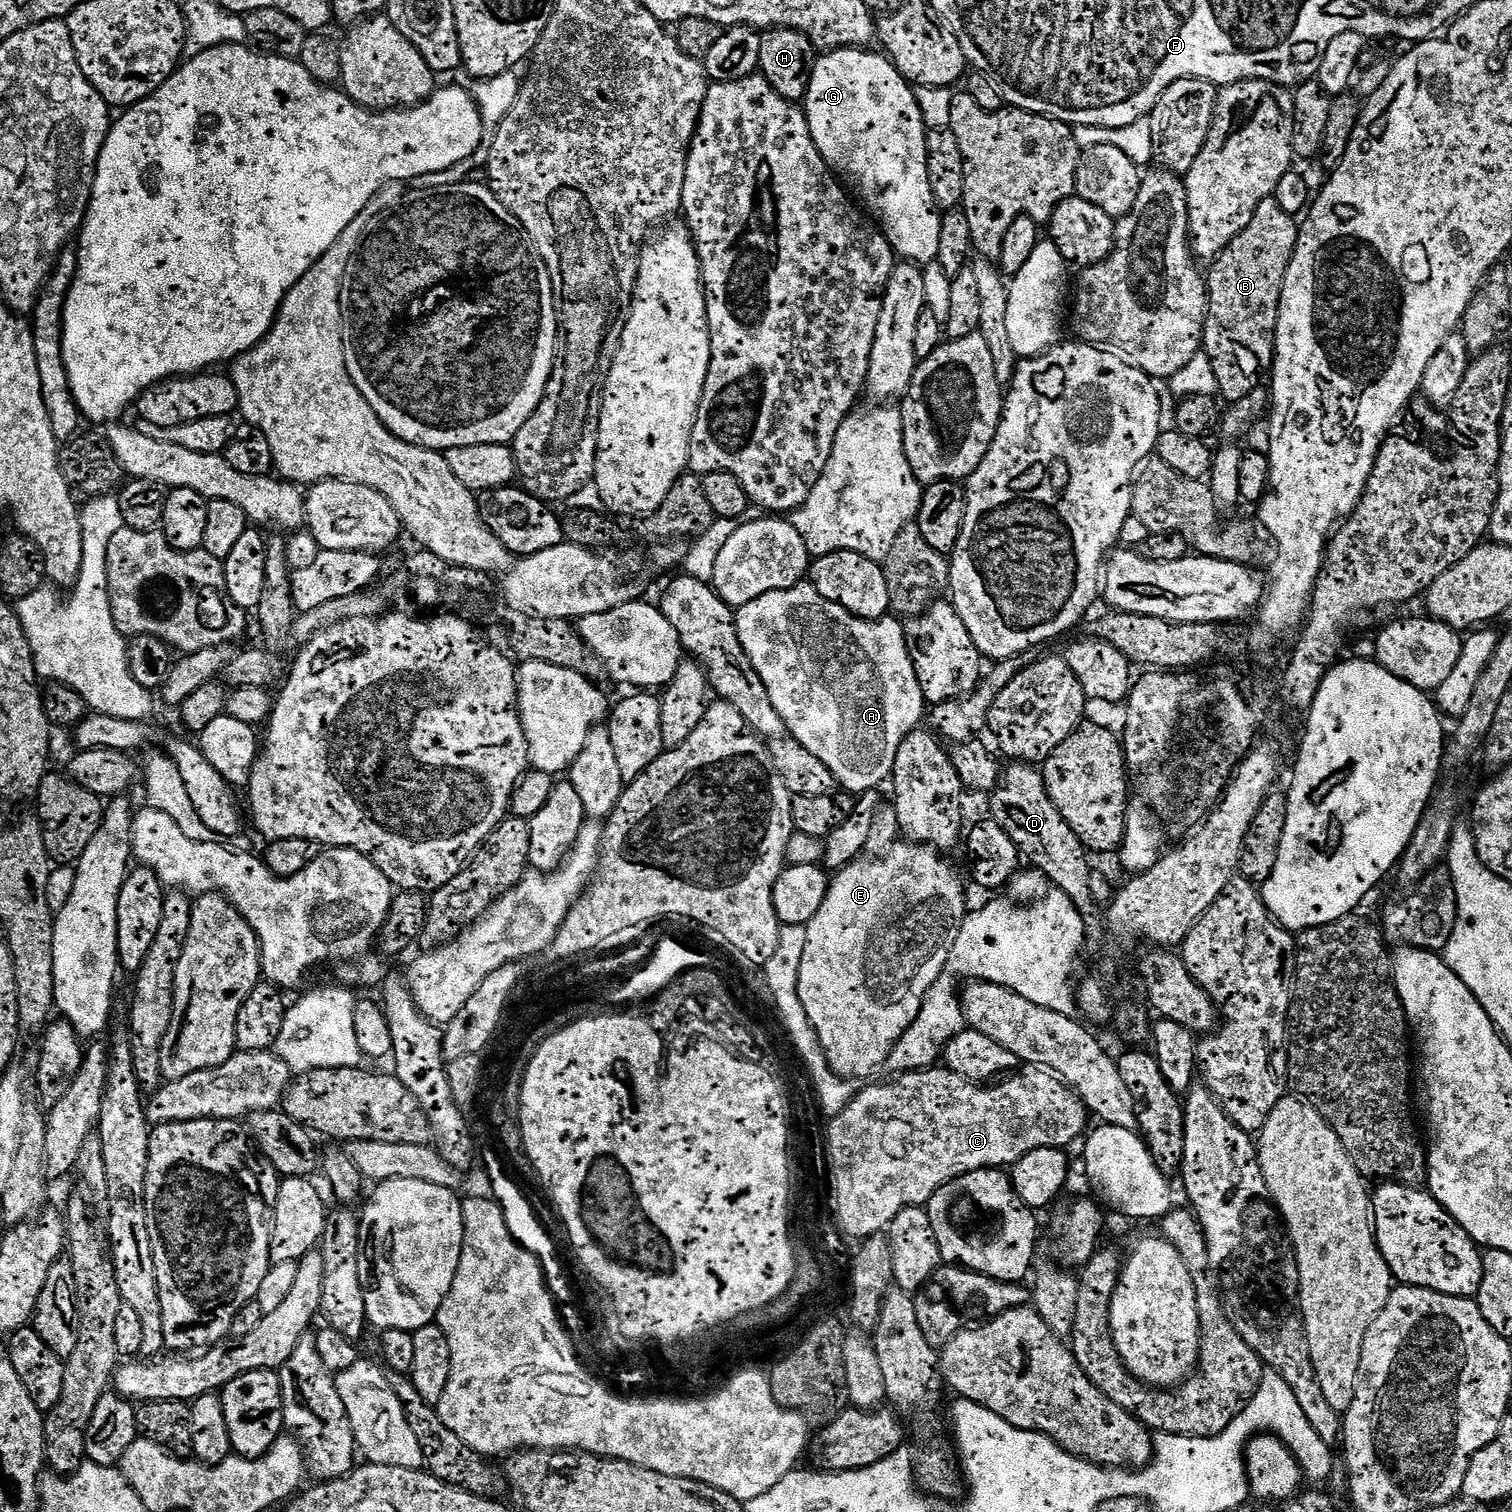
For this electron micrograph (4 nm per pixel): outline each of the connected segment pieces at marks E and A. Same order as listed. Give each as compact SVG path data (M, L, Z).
M903 842L896 844L881 860L868 860L847 864L845 868L839 869L831 877L828 893L822 902L822 907L814 918L806 925L806 948L802 958L801 970L798 974L797 992L801 999L801 1006L805 1008L809 1022L812 1024L821 1046L824 1048L825 1056L829 1066L839 1075L845 1078L859 1078L868 1076L875 1068L889 1063L892 1049L906 1034L906 1030L918 1018L918 1014L924 1005L924 996L936 984L936 980L948 967L948 955L954 946L954 942L960 933L960 927L964 924L966 909L964 909L964 884L960 881L958 873L952 869L948 860L943 860L937 849L929 848L927 844L915 842Z
M811 582L774 590L762 602L735 609L735 614L742 650L758 670L758 678L762 678L787 735L802 742L810 754L822 758L843 791L863 794L879 789L879 784L892 775L898 746L921 727L926 716L926 701L908 653L904 624L896 618L874 621L852 616L842 606L822 598Z

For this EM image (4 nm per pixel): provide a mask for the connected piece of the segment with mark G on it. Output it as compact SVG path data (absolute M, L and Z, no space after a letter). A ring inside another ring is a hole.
M862 48L825 51L814 66L802 107L808 117L814 146L818 146L829 168L858 200L860 195L859 203L878 225L879 231L884 233L893 253L905 261L925 266L935 261L939 254L942 215L930 190L928 177L929 129L924 128L924 112L916 101L913 85L905 80L887 55L872 51Z

